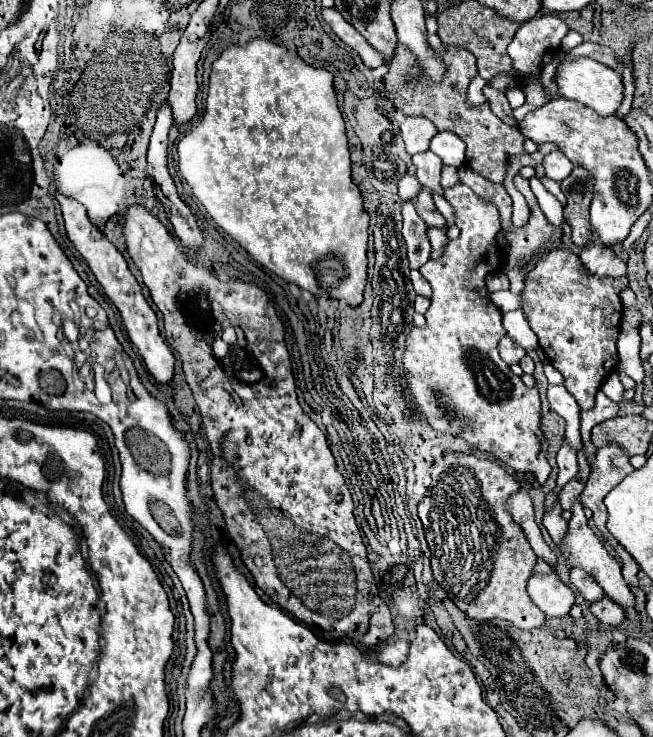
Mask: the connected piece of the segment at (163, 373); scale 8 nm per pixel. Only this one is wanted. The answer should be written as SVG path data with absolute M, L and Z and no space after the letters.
M56 194L60 208L62 208L62 216L64 216L64 224L66 224L66 234L68 240L74 244L74 248L78 250L78 254L82 256L82 260L88 264L90 272L96 276L96 280L100 282L100 286L104 288L104 294L110 298L110 302L118 308L122 324L130 336L130 340L134 342L134 346L138 348L140 356L146 362L148 372L154 376L154 380L158 384L170 384L170 380L174 378L174 356L170 352L170 348L166 346L164 338L160 336L158 330L158 318L156 312L148 306L142 288L138 284L138 280L134 278L134 274L128 270L128 264L124 260L124 256L116 250L116 246L112 242L108 242L102 232L88 220L84 206L80 206L76 200L66 198L62 194Z

